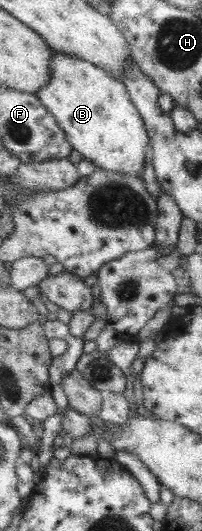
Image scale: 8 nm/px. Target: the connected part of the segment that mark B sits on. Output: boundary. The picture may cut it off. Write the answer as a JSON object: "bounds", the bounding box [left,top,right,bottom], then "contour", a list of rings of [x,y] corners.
{"bounds":[38,50,152,176],"contour":[[[53,50],[53,76],[49,84],[41,88],[38,96],[48,106],[49,110],[57,116],[61,126],[68,133],[69,141],[75,150],[84,158],[99,164],[101,168],[109,171],[125,172],[143,176],[147,158],[151,154],[152,137],[149,135],[143,115],[132,100],[128,85],[105,68],[69,54]]]}

